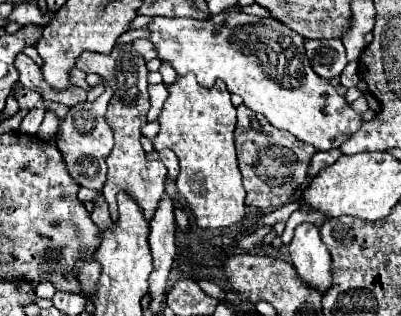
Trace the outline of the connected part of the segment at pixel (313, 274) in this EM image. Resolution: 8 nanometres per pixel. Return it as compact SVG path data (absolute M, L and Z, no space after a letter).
M300 224L288 248L290 248L292 264L298 270L300 278L306 284L318 288L320 292L326 292L332 284L332 276L330 276L332 258L320 240L318 226Z

